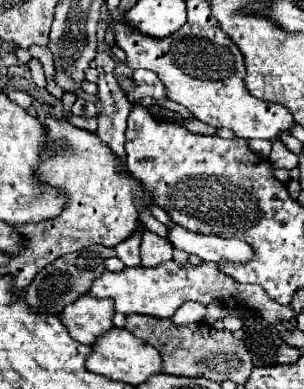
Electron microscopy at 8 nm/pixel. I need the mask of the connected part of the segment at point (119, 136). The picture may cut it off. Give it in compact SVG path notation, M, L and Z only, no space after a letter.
M99 51L95 57L97 63L97 71L99 71L99 79L97 79L97 87L99 87L99 97L103 101L103 111L99 115L99 129L97 129L97 137L101 141L105 141L105 145L109 145L109 149L113 149L113 155L121 159L121 171L125 165L125 121L127 115L133 107L133 103L127 101L123 89L117 85L117 79L113 77L113 69L115 69L115 61L109 53Z

